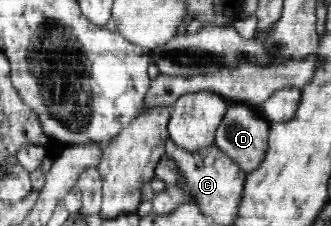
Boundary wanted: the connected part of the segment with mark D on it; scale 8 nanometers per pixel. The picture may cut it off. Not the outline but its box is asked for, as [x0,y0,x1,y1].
[214,102,270,175]

